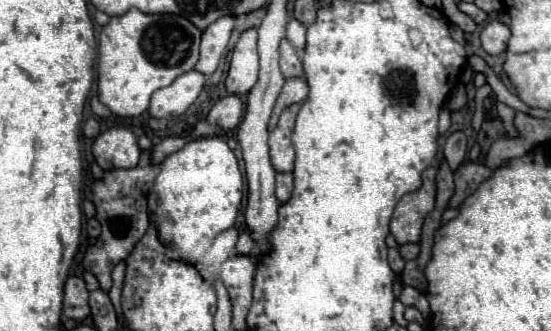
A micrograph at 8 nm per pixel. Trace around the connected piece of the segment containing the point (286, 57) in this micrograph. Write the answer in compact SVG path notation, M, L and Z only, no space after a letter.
M287 40L281 42L281 72L283 72L285 78L299 78L299 76L303 76L301 60L299 60L297 52L293 50L293 46Z

